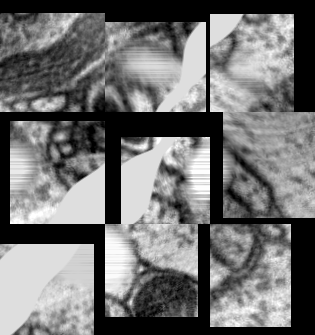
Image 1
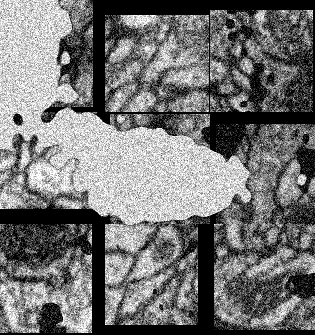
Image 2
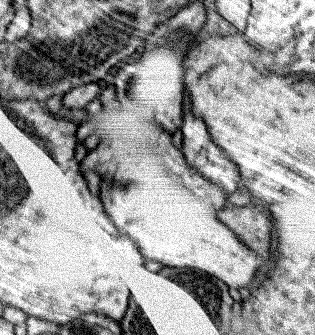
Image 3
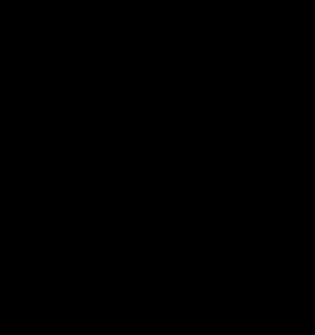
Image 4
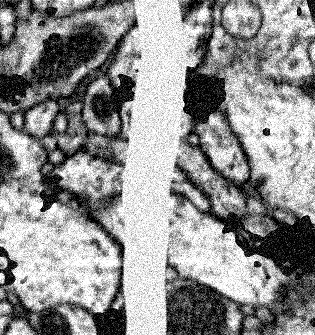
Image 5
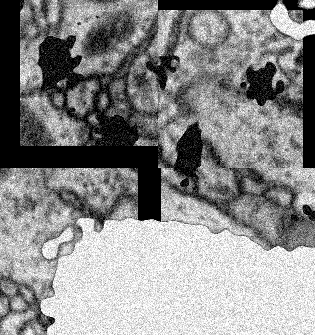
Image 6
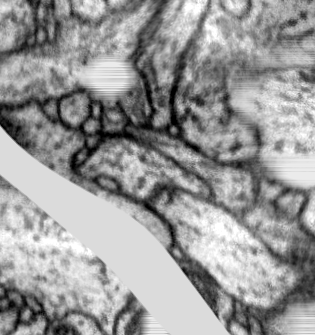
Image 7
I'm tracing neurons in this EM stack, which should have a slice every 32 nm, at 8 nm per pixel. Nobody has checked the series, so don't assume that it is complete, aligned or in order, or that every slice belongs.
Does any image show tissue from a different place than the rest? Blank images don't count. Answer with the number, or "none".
2

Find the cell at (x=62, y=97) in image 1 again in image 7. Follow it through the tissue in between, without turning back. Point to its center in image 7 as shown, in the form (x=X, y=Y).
(x=74, y=109)

